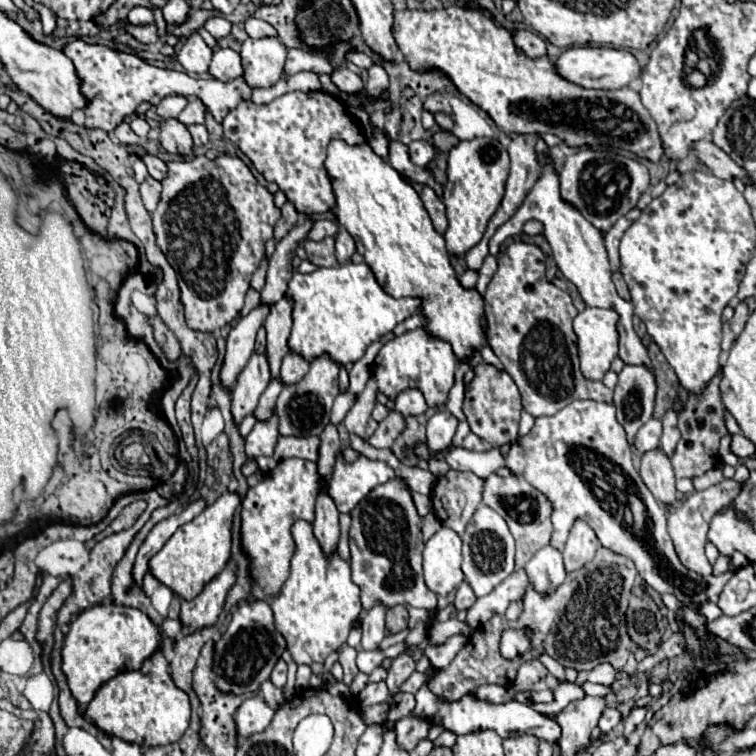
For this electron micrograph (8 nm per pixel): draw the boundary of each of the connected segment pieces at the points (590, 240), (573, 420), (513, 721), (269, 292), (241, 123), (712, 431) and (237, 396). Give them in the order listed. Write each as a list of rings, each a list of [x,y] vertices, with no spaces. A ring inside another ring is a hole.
[[[546,164],[542,168],[542,174],[538,178],[538,182],[534,184],[534,188],[530,190],[530,194],[526,196],[526,200],[522,202],[522,206],[518,208],[518,212],[507,222],[502,224],[496,230],[496,234],[490,238],[490,254],[496,256],[500,244],[508,238],[508,236],[516,236],[522,232],[524,222],[528,220],[540,220],[544,224],[544,236],[552,248],[552,256],[560,268],[560,272],[564,274],[566,280],[570,280],[582,300],[586,302],[586,306],[600,306],[600,308],[612,308],[618,312],[618,336],[620,336],[620,360],[624,364],[634,364],[634,366],[648,366],[652,372],[652,362],[648,356],[648,348],[642,344],[642,338],[634,332],[632,328],[632,314],[634,314],[634,306],[632,302],[626,302],[624,298],[618,296],[614,282],[612,282],[612,272],[608,266],[608,254],[604,248],[604,238],[602,234],[570,204],[566,204],[560,198],[560,184],[558,184],[558,174],[554,172],[552,164]]]
[[[574,400],[554,416],[536,418],[534,428],[512,444],[508,458],[504,458],[498,448],[482,454],[456,448],[438,456],[446,458],[454,470],[470,470],[480,478],[486,478],[496,468],[508,466],[514,474],[524,476],[534,488],[538,488],[552,504],[550,520],[554,532],[550,546],[562,552],[572,524],[582,518],[590,524],[606,550],[622,554],[634,562],[638,576],[650,588],[660,594],[672,594],[686,606],[718,602],[726,580],[732,576],[726,572],[718,578],[704,578],[682,566],[666,530],[666,510],[654,500],[654,496],[650,496],[650,490],[636,472],[630,446],[626,444],[626,432],[622,432],[612,404]]]
[[[426,684],[416,694],[416,706],[412,710],[412,716],[428,718],[432,724],[440,724],[444,730],[450,730],[456,736],[480,732],[480,730],[494,730],[500,738],[514,738],[514,736],[530,734],[530,736],[536,736],[540,740],[554,744],[560,740],[560,734],[562,734],[562,730],[554,718],[532,710],[528,704],[522,704],[518,700],[510,700],[504,704],[492,704],[488,700],[476,698],[472,692],[464,694],[460,700],[442,700],[440,696],[432,694],[426,688]]]
[[[306,218],[302,226],[294,226],[286,238],[282,238],[276,244],[276,252],[272,254],[270,262],[268,262],[268,274],[266,274],[266,284],[260,290],[260,302],[266,306],[276,304],[278,300],[282,300],[282,296],[286,294],[288,282],[292,278],[292,258],[296,252],[296,246],[300,240],[306,240],[306,234],[310,230],[312,222]]]
[[[324,90],[290,92],[264,106],[256,106],[252,100],[242,102],[224,118],[222,126],[226,138],[250,158],[268,182],[276,182],[288,202],[306,216],[324,214],[336,206],[332,178],[324,168],[330,140],[344,140],[350,146],[366,142],[362,126],[350,116],[348,108]]]
[[[720,374],[708,384],[702,396],[690,396],[678,416],[678,430],[682,434],[682,440],[678,442],[676,452],[672,456],[672,468],[676,478],[696,478],[718,464],[718,444],[720,444],[720,438],[728,434],[722,418],[724,404],[720,400],[718,382],[720,382]]]
[[[264,354],[250,356],[250,362],[242,370],[236,388],[232,392],[234,424],[240,424],[244,416],[254,412],[254,404],[258,404],[258,398],[266,390],[268,382],[270,382],[270,370],[268,370],[266,356]]]

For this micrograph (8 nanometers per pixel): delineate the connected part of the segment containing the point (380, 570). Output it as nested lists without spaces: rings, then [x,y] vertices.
[[[392,478],[372,488],[370,494],[350,512],[350,516],[350,568],[354,584],[358,588],[362,584],[364,610],[370,610],[374,604],[382,604],[386,608],[394,604],[436,608],[436,594],[426,588],[422,576],[422,518],[416,512],[410,488],[398,478]]]

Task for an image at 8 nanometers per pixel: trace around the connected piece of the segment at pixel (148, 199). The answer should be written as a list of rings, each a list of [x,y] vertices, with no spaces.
[[[146,178],[142,184],[140,184],[140,192],[142,192],[142,200],[144,200],[144,206],[146,210],[152,214],[156,210],[156,204],[160,200],[160,190],[162,186],[158,184],[158,180],[154,178]]]

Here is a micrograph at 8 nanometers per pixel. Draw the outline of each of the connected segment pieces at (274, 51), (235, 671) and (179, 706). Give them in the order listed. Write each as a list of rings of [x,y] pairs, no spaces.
[[[248,38],[240,50],[244,82],[250,88],[270,88],[282,78],[286,46],[280,38]]]
[[[266,600],[242,602],[232,614],[226,632],[222,632],[214,640],[212,672],[216,688],[224,694],[238,694],[238,696],[250,696],[258,692],[260,684],[270,678],[270,672],[274,664],[282,658],[284,650],[286,650],[286,640],[274,624],[274,614],[270,604]]]
[[[156,650],[144,660],[140,670],[124,670],[104,682],[84,708],[84,718],[92,720],[108,736],[122,738],[138,746],[164,746],[178,742],[190,724],[188,696],[174,686],[168,660]]]

